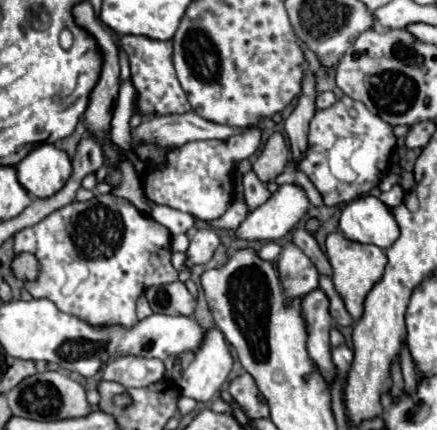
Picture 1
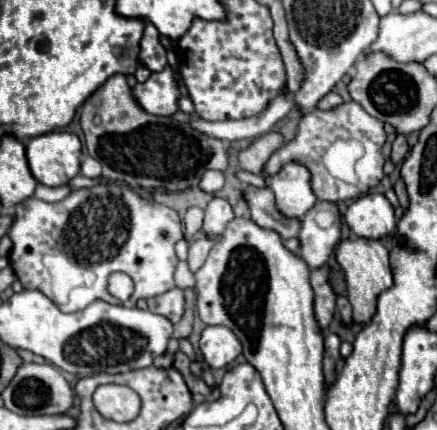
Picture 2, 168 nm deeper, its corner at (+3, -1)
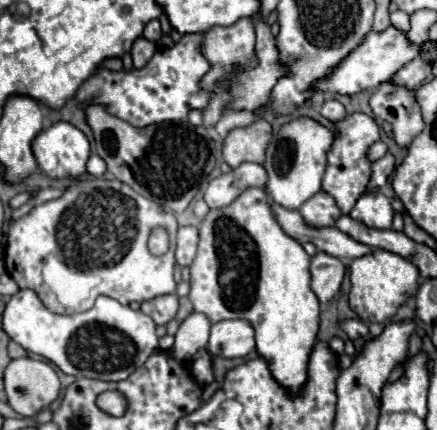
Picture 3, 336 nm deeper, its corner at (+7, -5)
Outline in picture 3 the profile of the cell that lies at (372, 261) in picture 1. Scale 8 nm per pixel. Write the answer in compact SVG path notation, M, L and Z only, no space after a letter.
M374 249L372 253L354 259L350 265L350 309L366 323L386 323L394 317L398 307L408 301L416 289L416 281L418 269L412 261L384 249Z

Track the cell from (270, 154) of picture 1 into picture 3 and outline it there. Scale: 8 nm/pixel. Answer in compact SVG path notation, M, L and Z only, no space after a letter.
M254 121L248 127L242 129L232 129L228 137L224 139L224 161L236 169L236 165L244 161L252 163L262 163L266 147L272 139L272 127L268 121Z

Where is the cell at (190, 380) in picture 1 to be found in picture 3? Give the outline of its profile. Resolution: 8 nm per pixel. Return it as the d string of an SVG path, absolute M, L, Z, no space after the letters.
M240 319L214 323L210 329L208 351L214 357L246 357L254 349L254 329Z

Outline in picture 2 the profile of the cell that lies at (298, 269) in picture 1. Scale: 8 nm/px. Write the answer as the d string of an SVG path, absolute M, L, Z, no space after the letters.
M318 201L304 217L300 231L300 257L308 263L310 269L322 267L336 245L340 243L342 215L336 203Z

